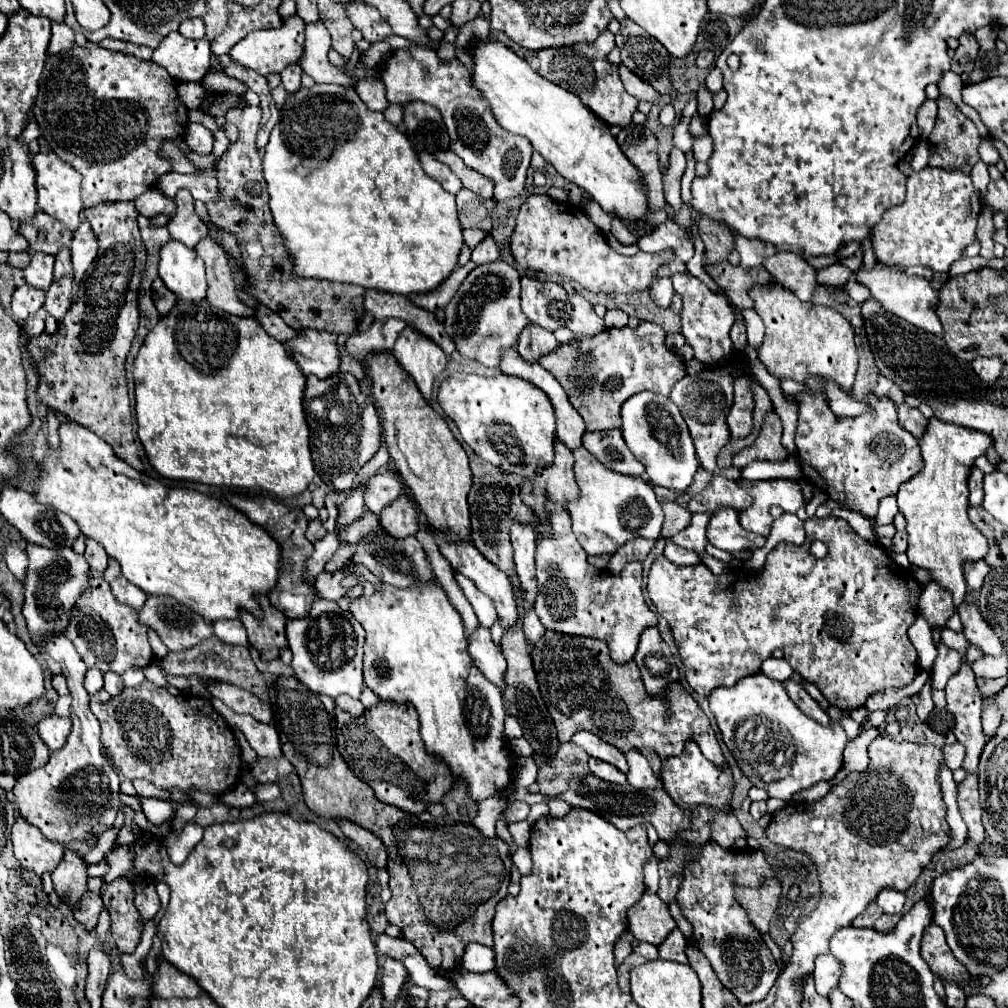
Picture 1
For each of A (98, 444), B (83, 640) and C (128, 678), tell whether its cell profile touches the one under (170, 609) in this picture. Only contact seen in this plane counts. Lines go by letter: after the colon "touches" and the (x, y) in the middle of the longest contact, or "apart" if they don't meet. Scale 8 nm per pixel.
A: touches (183, 603)
B: touches (140, 621)
C: apart

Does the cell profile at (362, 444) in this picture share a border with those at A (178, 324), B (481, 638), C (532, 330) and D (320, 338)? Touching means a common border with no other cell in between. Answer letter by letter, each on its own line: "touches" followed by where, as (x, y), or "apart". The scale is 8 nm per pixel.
A: touches (309, 429)
B: apart
C: apart
D: touches (320, 377)

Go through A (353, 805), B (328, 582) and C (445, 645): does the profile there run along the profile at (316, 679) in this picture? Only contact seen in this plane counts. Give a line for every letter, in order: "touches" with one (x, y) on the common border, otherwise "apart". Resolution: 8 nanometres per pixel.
A: touches (311, 690)
B: touches (325, 599)
C: touches (363, 643)

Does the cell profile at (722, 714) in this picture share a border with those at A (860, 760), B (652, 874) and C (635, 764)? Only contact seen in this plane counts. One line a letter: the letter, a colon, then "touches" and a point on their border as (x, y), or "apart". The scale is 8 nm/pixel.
A: touches (842, 761)
B: apart
C: apart

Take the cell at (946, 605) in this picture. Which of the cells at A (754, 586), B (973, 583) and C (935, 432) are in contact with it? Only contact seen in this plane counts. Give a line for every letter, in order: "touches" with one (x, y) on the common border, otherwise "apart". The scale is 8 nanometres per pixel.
A: touches (919, 599)
B: apart
C: touches (947, 589)

